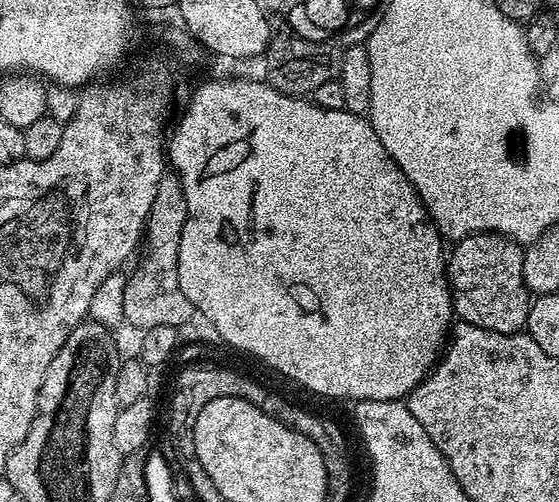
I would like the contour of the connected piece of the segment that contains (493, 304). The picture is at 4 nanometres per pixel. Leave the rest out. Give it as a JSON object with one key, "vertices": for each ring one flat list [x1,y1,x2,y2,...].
{"vertices":[[472,233,455,242,446,261,453,314,460,321,469,321,471,325,490,331,521,332,528,324,530,304,530,294,522,275,523,262,524,249,503,233]]}

